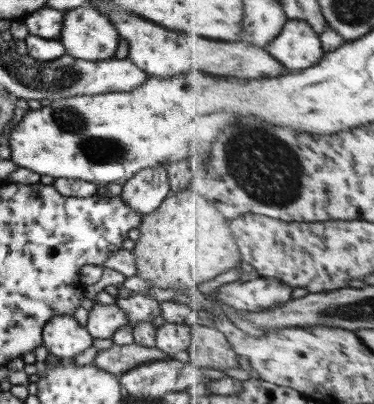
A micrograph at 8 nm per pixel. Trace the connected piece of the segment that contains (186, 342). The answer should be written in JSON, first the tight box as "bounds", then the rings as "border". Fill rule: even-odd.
{"bounds":[155,321,193,356],"border":[[[158,321],[155,331],[155,347],[172,356],[184,356],[187,348],[193,342],[191,327],[184,324]]]}

